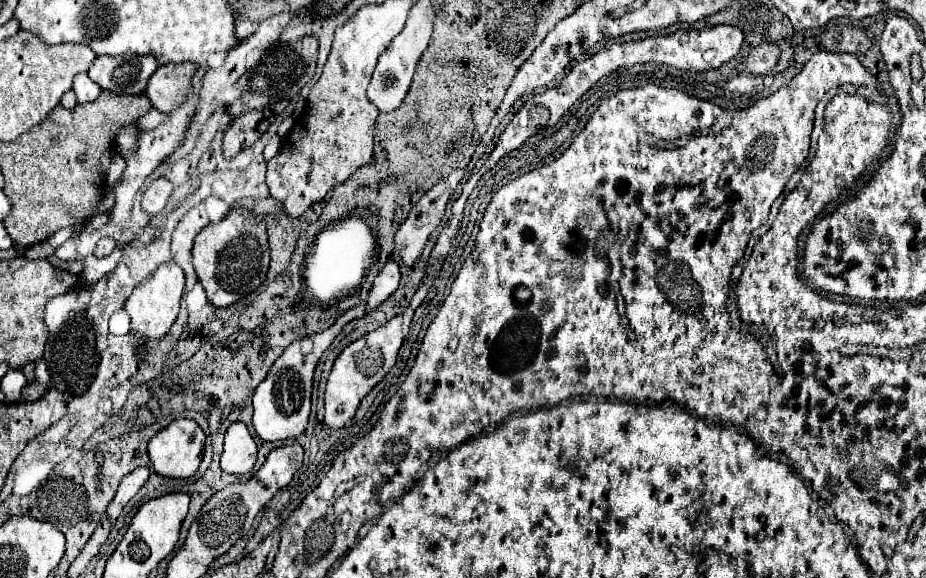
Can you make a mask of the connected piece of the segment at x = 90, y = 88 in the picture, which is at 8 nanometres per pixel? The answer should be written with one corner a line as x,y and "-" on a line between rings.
78,73
76,81
74,81
74,93
78,97
78,103
86,103
86,101
94,101
100,95
100,85
96,85
86,73

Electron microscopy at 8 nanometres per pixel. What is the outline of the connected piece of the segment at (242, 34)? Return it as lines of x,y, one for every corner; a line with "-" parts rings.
236,17
236,31
234,31
236,39
246,39
246,37
250,37
250,35
254,33
254,29
256,29
256,23
252,23
252,21
246,19
246,17

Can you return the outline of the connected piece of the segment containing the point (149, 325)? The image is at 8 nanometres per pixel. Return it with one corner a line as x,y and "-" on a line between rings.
174,261
160,265
142,285
136,287
136,291
124,305
124,311
130,317
130,333
148,339
162,339
178,315
182,291
184,291
184,273
180,265

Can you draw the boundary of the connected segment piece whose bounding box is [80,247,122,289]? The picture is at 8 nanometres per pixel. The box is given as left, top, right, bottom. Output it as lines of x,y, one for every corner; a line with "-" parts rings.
120,247
112,255
102,257
102,259
98,259
98,257
86,257
84,259
86,267
80,273
80,285
84,289
90,289
94,285
94,281
98,281
100,277
104,277
106,273
112,273
114,267
120,263
120,259
122,259
122,249

